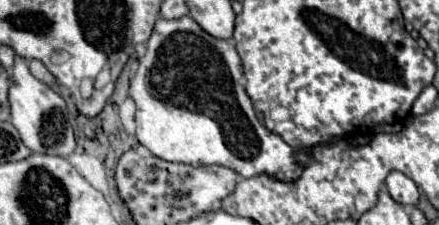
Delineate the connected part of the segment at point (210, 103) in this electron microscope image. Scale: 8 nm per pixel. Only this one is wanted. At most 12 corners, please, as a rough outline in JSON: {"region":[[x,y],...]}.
{"region":[[157,19],[131,81],[153,155],[297,181],[233,41]]}

